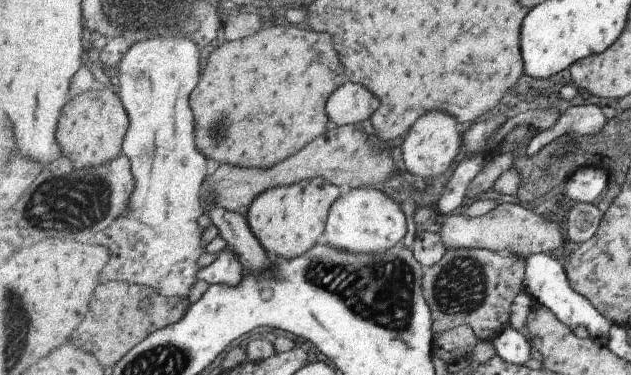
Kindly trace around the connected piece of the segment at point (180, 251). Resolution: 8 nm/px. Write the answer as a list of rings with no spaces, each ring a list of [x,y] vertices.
[[[181,34],[141,41],[131,47],[116,75],[118,86],[123,86],[121,92],[125,106],[129,106],[129,116],[133,118],[125,152],[133,160],[137,194],[133,194],[131,214],[117,220],[92,240],[93,244],[109,247],[113,253],[101,280],[103,283],[123,281],[141,284],[155,287],[168,297],[187,297],[191,286],[199,280],[199,260],[205,253],[205,246],[201,244],[204,230],[200,218],[205,213],[204,187],[209,170],[205,154],[197,148],[195,112],[191,106],[191,96],[201,82],[201,48],[197,42],[191,42],[191,38],[181,38]]]

